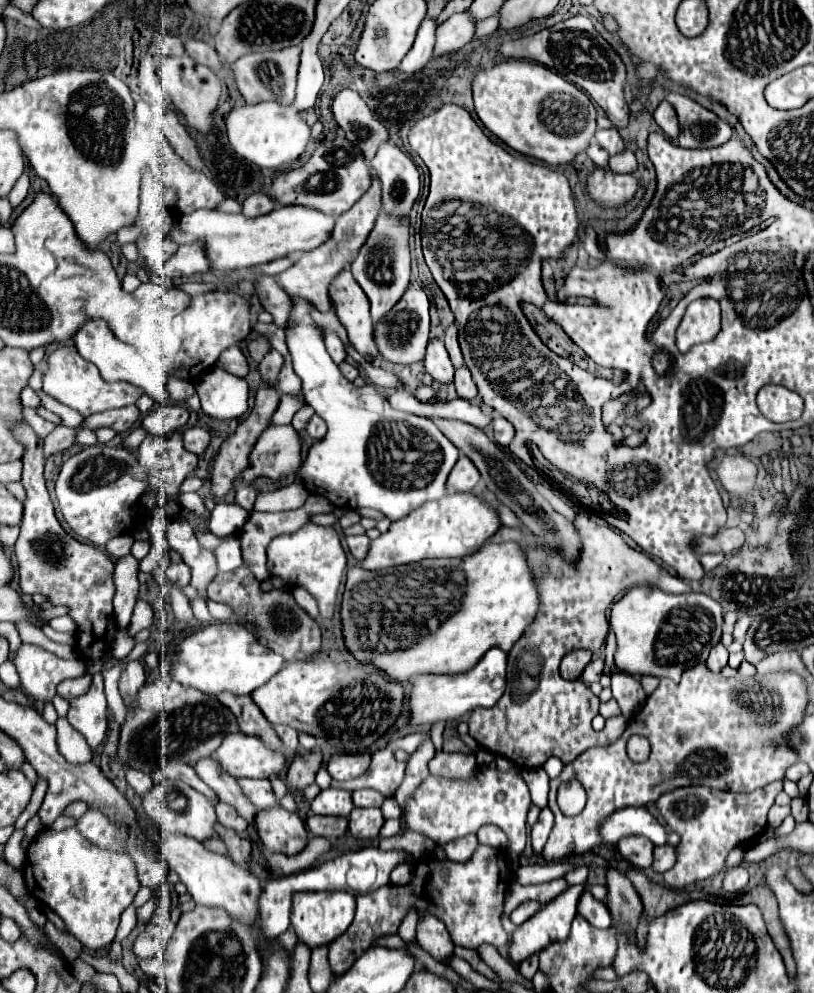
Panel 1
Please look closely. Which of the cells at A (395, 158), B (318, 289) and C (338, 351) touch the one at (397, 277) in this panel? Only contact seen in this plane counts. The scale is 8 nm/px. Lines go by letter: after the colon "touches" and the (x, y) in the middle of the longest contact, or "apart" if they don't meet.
A: touches (389, 214)
B: touches (365, 240)
C: apart

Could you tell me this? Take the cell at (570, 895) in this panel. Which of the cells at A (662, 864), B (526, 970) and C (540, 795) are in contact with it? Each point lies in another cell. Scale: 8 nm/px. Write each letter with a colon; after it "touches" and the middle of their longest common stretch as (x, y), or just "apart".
A: apart
B: touches (527, 958)
C: apart

